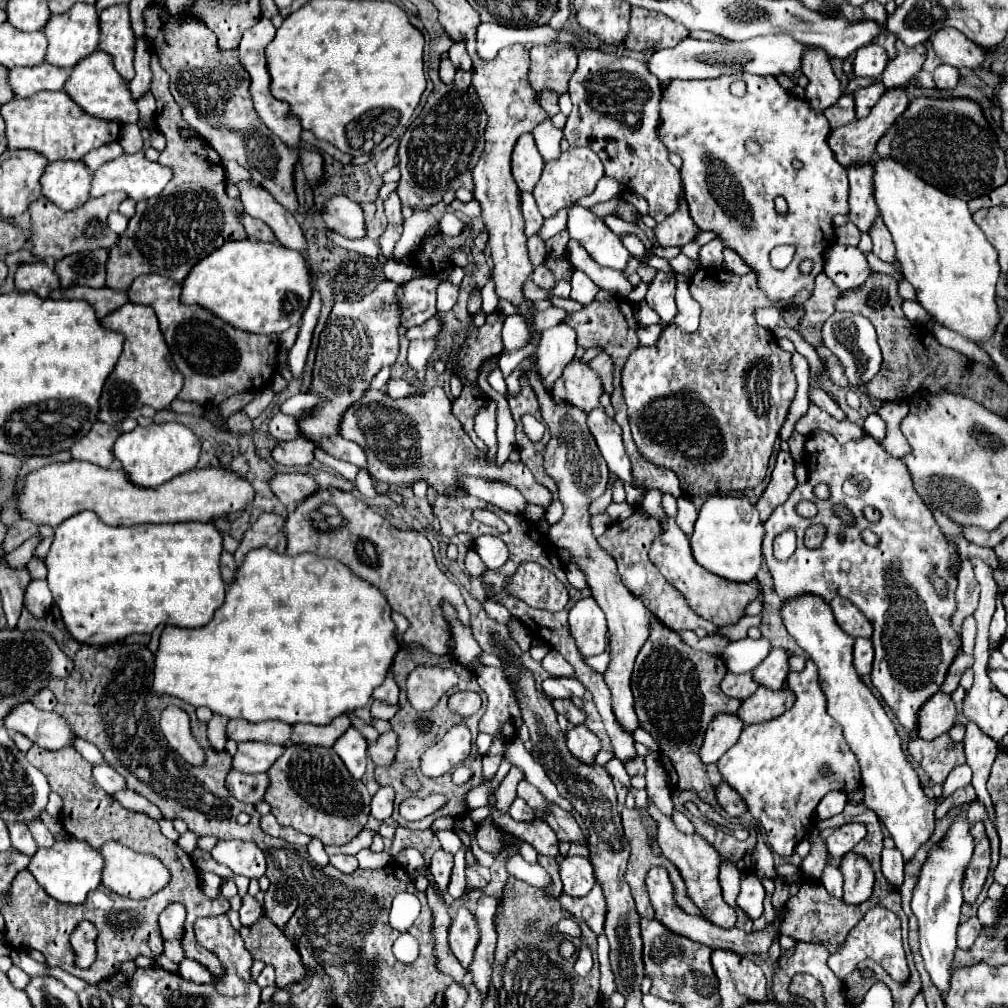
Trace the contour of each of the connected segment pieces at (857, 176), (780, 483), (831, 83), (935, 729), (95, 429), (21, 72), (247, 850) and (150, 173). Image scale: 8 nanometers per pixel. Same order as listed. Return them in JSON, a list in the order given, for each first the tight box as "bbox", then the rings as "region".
[{"bbox":[848,164,878,232],"region":[[[872,164],[848,168],[848,180],[850,180],[848,218],[862,232],[870,232],[870,228],[874,226],[874,220],[878,216],[878,208],[874,206],[874,198],[872,198],[872,174],[874,174]]]},{"bbox":[756,452,796,520],"region":[[[780,452],[772,470],[772,480],[766,486],[764,494],[756,502],[756,510],[760,514],[760,520],[768,520],[770,514],[788,500],[790,492],[796,488],[796,478],[794,478],[794,458],[786,452]]]},{"bbox":[802,48,840,112],"region":[[[812,48],[804,54],[802,72],[808,76],[810,84],[806,86],[806,102],[816,112],[824,112],[824,108],[834,106],[840,92],[840,82],[832,72],[828,56],[822,48]]]},{"bbox":[916,692,956,740],"region":[[[936,692],[922,708],[916,724],[916,736],[924,740],[934,740],[936,736],[948,732],[956,722],[956,706],[950,694]]]},{"bbox":[70,422,120,468],"region":[[[96,422],[96,426],[92,426],[92,430],[80,442],[76,442],[76,446],[70,448],[70,454],[74,460],[84,460],[100,468],[110,468],[114,460],[112,444],[118,436],[120,432],[114,426]]]},{"bbox":[8,64,70,98],"region":[[[40,64],[36,68],[12,68],[8,72],[8,84],[14,90],[16,98],[28,98],[42,90],[62,90],[68,74],[70,70],[48,64]]]},{"bbox":[212,840,266,878],"region":[[[220,840],[212,848],[212,858],[218,864],[228,866],[234,874],[246,876],[246,878],[260,878],[266,870],[266,856],[264,852],[252,844],[242,840]]]},{"bbox":[90,152,172,200],"region":[[[144,152],[138,154],[122,154],[120,158],[114,158],[112,162],[106,162],[104,166],[100,166],[100,170],[96,170],[92,174],[92,188],[90,188],[90,196],[104,196],[106,192],[116,192],[122,190],[126,192],[132,200],[146,200],[152,198],[156,194],[160,194],[164,190],[164,186],[170,182],[172,178],[172,170],[166,166],[160,166],[158,162],[150,162],[144,158]]]}]

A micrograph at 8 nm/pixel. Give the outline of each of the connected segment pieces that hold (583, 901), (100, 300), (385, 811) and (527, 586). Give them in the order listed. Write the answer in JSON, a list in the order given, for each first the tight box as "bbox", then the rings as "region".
[{"bbox":[560,882,606,934],"region":[[[595,882],[594,888],[584,898],[570,898],[560,896],[562,908],[570,910],[570,914],[582,922],[586,922],[594,934],[604,932],[604,918],[606,918],[606,900],[602,894],[602,886]]]},{"bbox":[50,286,128,320],"region":[[[70,286],[70,288],[60,288],[56,292],[50,294],[52,298],[80,298],[90,302],[90,306],[94,306],[96,310],[96,318],[102,320],[106,314],[114,312],[116,308],[120,308],[122,304],[128,302],[126,292],[116,292],[112,288],[100,288],[100,290],[92,290],[88,286]]]},{"bbox":[370,786,394,822],"region":[[[390,786],[378,788],[370,804],[370,814],[380,822],[388,820],[392,816],[392,802],[394,802],[394,790]]]},{"bbox":[510,562,568,612],"region":[[[522,562],[518,572],[512,576],[510,592],[522,598],[532,608],[548,612],[560,612],[568,602],[566,586],[544,566],[536,562]]]}]

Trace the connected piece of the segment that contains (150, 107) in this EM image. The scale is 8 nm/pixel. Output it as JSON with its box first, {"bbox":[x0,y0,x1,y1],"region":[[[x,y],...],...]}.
{"bbox":[138,94,156,132],"region":[[[146,94],[146,98],[140,98],[140,100],[138,100],[138,110],[140,110],[140,120],[146,122],[148,132],[152,132],[150,124],[152,124],[152,120],[154,120],[154,112],[156,112],[156,104],[154,104],[152,94]]]}

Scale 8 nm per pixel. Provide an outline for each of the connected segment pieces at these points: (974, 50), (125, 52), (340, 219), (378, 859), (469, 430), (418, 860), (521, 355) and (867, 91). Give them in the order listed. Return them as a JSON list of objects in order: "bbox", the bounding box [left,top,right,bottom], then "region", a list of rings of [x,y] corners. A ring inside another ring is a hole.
[{"bbox":[930,28,986,70],"region":[[[944,28],[934,32],[930,42],[934,46],[936,56],[948,66],[972,68],[972,70],[984,68],[986,52],[956,28]]]},{"bbox":[98,6,134,82],"region":[[[110,6],[100,12],[100,42],[98,50],[106,52],[114,60],[116,72],[130,82],[134,78],[134,32],[130,26],[128,6]]]},{"bbox":[321,196,364,238],"region":[[[334,196],[325,203],[321,215],[328,228],[344,238],[364,238],[364,212],[360,204],[346,196]]]},{"bbox":[356,850,394,870],"region":[[[362,850],[356,854],[360,868],[368,868],[368,870],[376,870],[376,868],[384,868],[386,864],[390,864],[394,858],[388,852],[372,852],[372,850]]]},{"bbox":[452,394,484,452],"region":[[[466,394],[460,398],[460,400],[454,400],[452,404],[452,410],[456,414],[456,418],[462,422],[464,426],[464,432],[472,438],[472,442],[476,444],[476,448],[480,448],[484,452],[484,446],[482,446],[482,440],[476,435],[473,425],[474,425],[474,416],[478,412],[480,406],[476,406],[476,400],[472,394]]]},{"bbox":[396,848,428,870],"region":[[[406,848],[402,850],[398,856],[396,856],[396,862],[402,866],[402,868],[408,868],[408,870],[422,870],[422,868],[428,868],[424,856],[414,850],[414,848]]]},{"bbox":[498,334,540,378],"region":[[[536,334],[526,347],[520,350],[513,350],[502,354],[504,357],[501,357],[498,361],[498,367],[504,374],[505,378],[510,375],[510,373],[518,366],[518,364],[520,364],[523,359],[535,352],[540,342],[540,337],[540,334]]]},{"bbox":[854,84,876,118],"region":[[[874,84],[868,88],[860,88],[854,92],[854,102],[856,102],[856,116],[864,118],[876,104],[876,96],[874,96]]]}]

